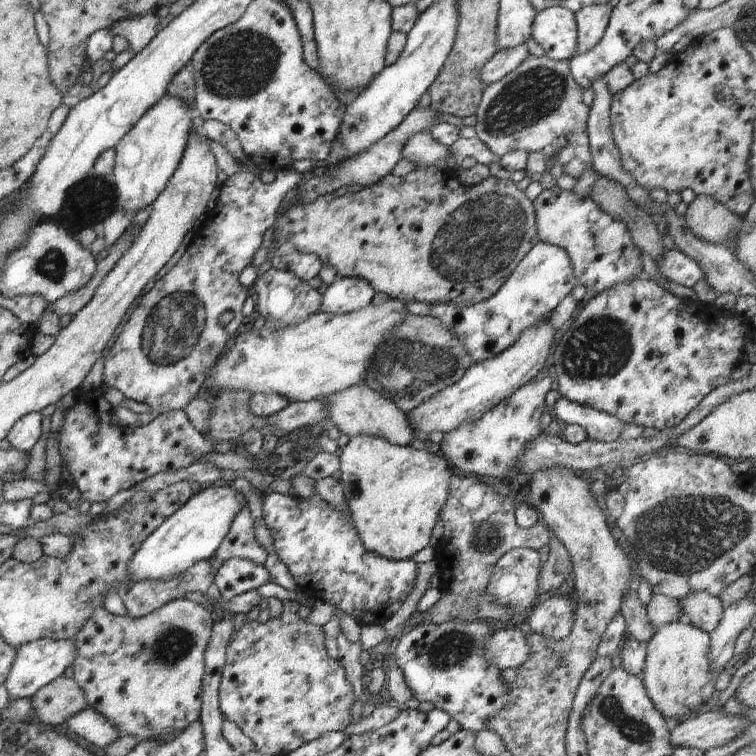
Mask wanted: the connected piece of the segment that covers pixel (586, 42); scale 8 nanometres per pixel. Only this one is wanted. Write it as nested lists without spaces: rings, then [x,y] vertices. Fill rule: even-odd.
[[[588,5],[575,12],[577,45],[574,55],[588,53],[604,36],[612,8],[606,5]]]

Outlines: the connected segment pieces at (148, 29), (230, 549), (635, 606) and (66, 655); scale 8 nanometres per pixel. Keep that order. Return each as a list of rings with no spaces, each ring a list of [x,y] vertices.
[[[159,13],[122,19],[108,28],[108,31],[114,35],[124,36],[129,42],[129,47],[136,54],[156,36],[156,26],[158,26],[161,19],[162,17],[159,17]]]
[[[245,500],[242,510],[233,518],[229,533],[215,552],[216,558],[227,561],[232,557],[240,557],[264,566],[268,552],[255,541],[253,522]]]
[[[635,587],[625,594],[623,602],[624,605],[619,608],[619,612],[624,616],[626,622],[625,637],[647,644],[656,630],[647,619],[647,610],[640,602]]]
[[[41,638],[40,640],[23,644],[17,647],[16,650],[17,657],[12,663],[5,680],[8,694],[12,699],[30,699],[43,686],[61,677],[66,672],[66,668],[75,661],[77,655],[77,646],[74,638],[58,639],[57,641]]]

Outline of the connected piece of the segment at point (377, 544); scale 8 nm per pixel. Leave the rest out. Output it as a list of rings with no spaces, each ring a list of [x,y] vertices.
[[[372,435],[350,437],[339,456],[340,482],[348,514],[356,526],[356,532],[366,550],[375,552],[388,560],[412,559],[422,548],[428,546],[432,529],[446,504],[449,480],[454,468],[437,450],[419,451],[412,446],[395,445],[384,438]]]

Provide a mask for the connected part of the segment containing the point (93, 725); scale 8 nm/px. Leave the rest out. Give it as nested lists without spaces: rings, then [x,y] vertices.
[[[91,707],[81,710],[65,723],[67,728],[88,740],[90,744],[94,744],[94,746],[104,750],[120,737],[119,732],[109,718],[106,718]]]

